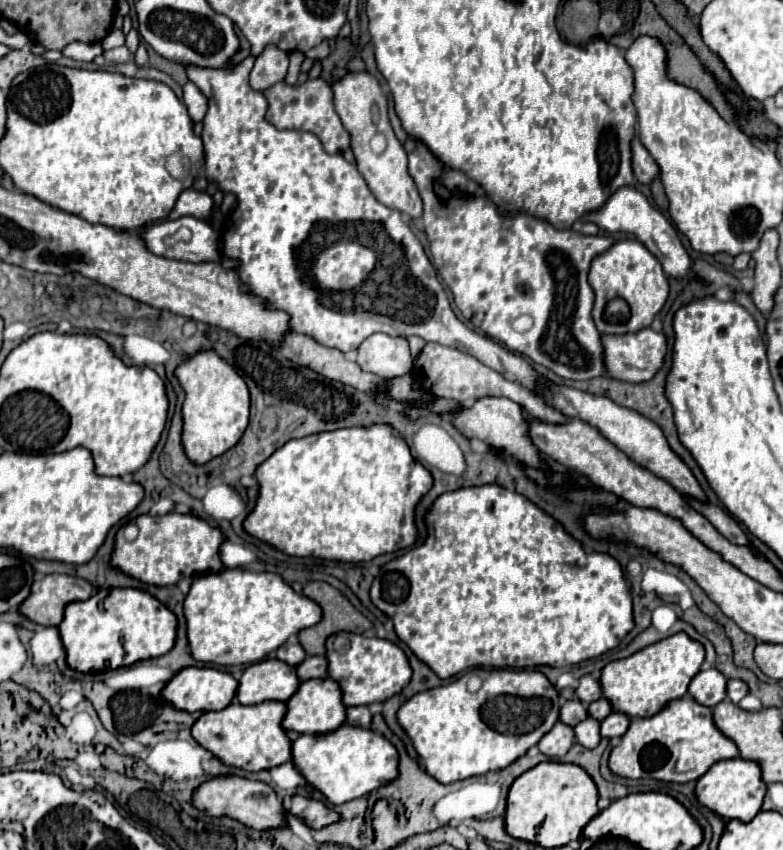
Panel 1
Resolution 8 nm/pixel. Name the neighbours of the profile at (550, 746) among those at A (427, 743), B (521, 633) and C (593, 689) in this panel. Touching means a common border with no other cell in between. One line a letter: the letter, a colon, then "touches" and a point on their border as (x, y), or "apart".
A: touches (547, 732)
B: apart
C: apart

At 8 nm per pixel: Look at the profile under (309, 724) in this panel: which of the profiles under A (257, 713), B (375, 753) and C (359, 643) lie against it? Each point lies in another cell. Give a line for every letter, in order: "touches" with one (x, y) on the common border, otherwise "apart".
A: touches (280, 718)
B: touches (323, 732)
C: touches (340, 690)

